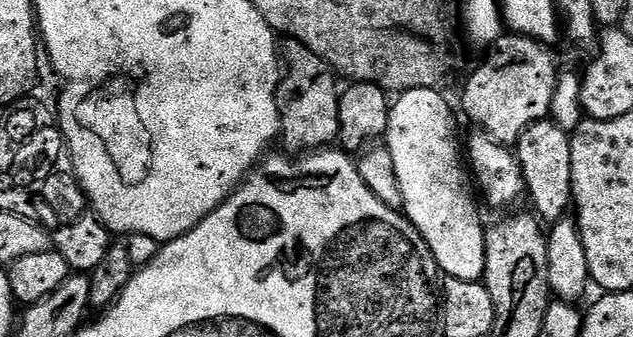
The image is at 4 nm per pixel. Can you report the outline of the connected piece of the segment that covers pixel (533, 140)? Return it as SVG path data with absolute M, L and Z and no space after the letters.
M554 120L532 124L513 147L515 158L523 173L526 197L531 197L530 209L540 223L554 224L568 217L573 203L573 148L571 134L559 127Z

